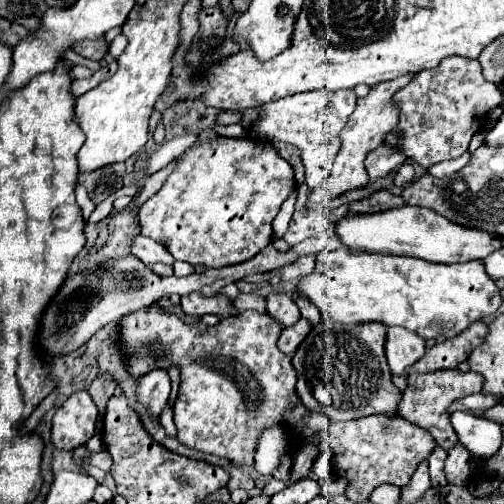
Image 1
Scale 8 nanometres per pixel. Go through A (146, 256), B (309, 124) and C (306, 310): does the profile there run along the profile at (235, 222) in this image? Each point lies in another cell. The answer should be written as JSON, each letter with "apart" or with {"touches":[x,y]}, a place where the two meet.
{"A":{"touches":[160,243]},"B":{"touches":[253,136]},"C":"apart"}

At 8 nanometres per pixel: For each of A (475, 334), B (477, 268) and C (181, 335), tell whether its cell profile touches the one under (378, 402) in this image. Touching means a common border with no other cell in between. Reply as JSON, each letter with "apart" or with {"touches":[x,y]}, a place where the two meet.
{"A":"apart","B":{"touches":[355,323]},"C":{"touches":[296,379]}}

